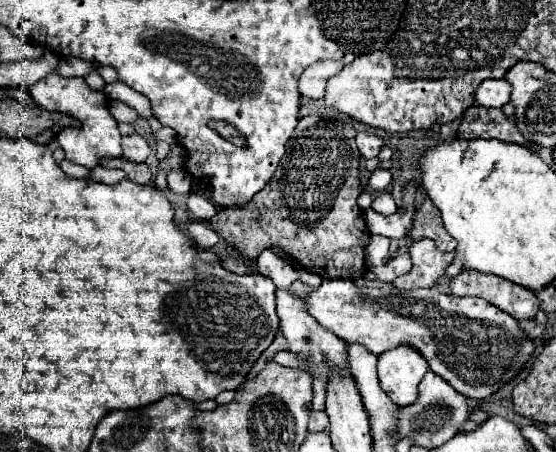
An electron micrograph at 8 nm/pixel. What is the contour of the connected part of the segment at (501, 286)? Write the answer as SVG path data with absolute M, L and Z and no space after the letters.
M464 271L456 275L452 279L452 293L458 297L482 297L512 315L516 321L534 319L540 309L536 293L532 289L478 271Z

